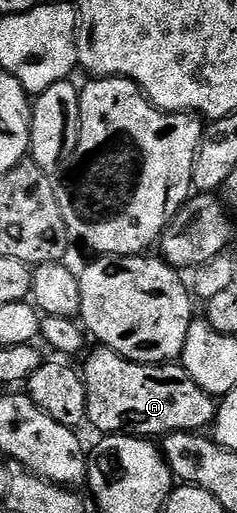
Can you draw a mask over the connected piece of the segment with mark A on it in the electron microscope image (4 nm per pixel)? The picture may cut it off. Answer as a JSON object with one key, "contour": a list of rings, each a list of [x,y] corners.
{"contour":[[[101,346],[95,347],[95,352],[86,360],[86,365],[81,365],[82,381],[86,384],[86,393],[88,394],[88,410],[86,411],[86,419],[89,427],[94,427],[98,434],[133,434],[143,438],[162,438],[172,432],[198,432],[205,426],[213,425],[214,414],[216,411],[215,397],[209,396],[204,390],[200,390],[200,386],[196,386],[196,382],[192,382],[192,378],[188,378],[188,374],[183,370],[181,363],[171,362],[169,364],[137,364],[131,360],[125,360],[120,354],[116,354],[110,348]]]}

